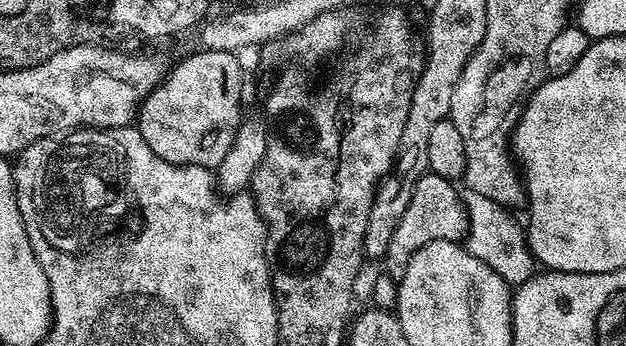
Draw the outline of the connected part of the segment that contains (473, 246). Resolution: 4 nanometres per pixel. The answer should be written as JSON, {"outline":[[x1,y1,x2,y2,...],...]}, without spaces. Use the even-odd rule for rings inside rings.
{"outline":[[464,189,461,197,463,206,467,209,465,248,471,255,497,272,508,285,517,287,527,282,535,273,537,264,528,248,522,225,520,223,518,225,510,215,512,213,491,197,482,196,481,193,469,189]]}

